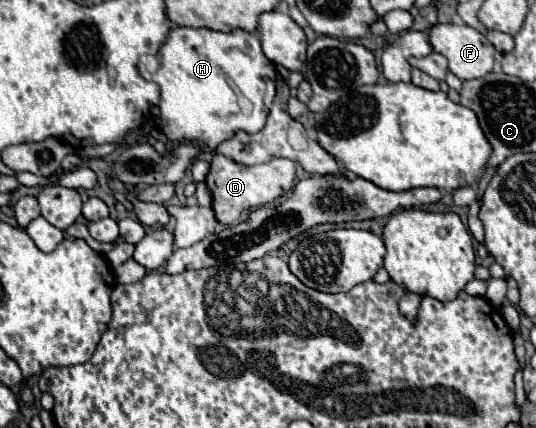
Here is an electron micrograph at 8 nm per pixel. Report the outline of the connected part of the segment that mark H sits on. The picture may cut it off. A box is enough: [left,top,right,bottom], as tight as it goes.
[153,27,275,147]

